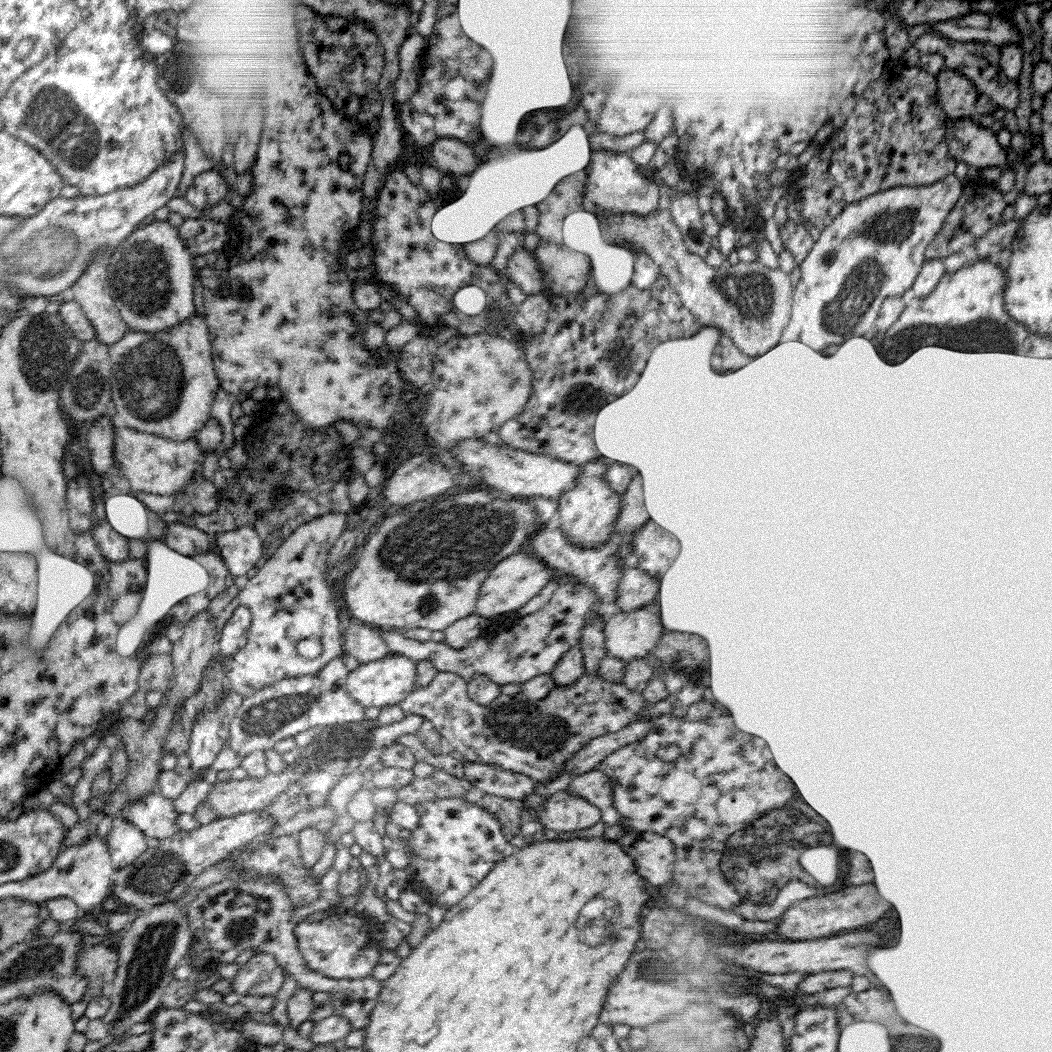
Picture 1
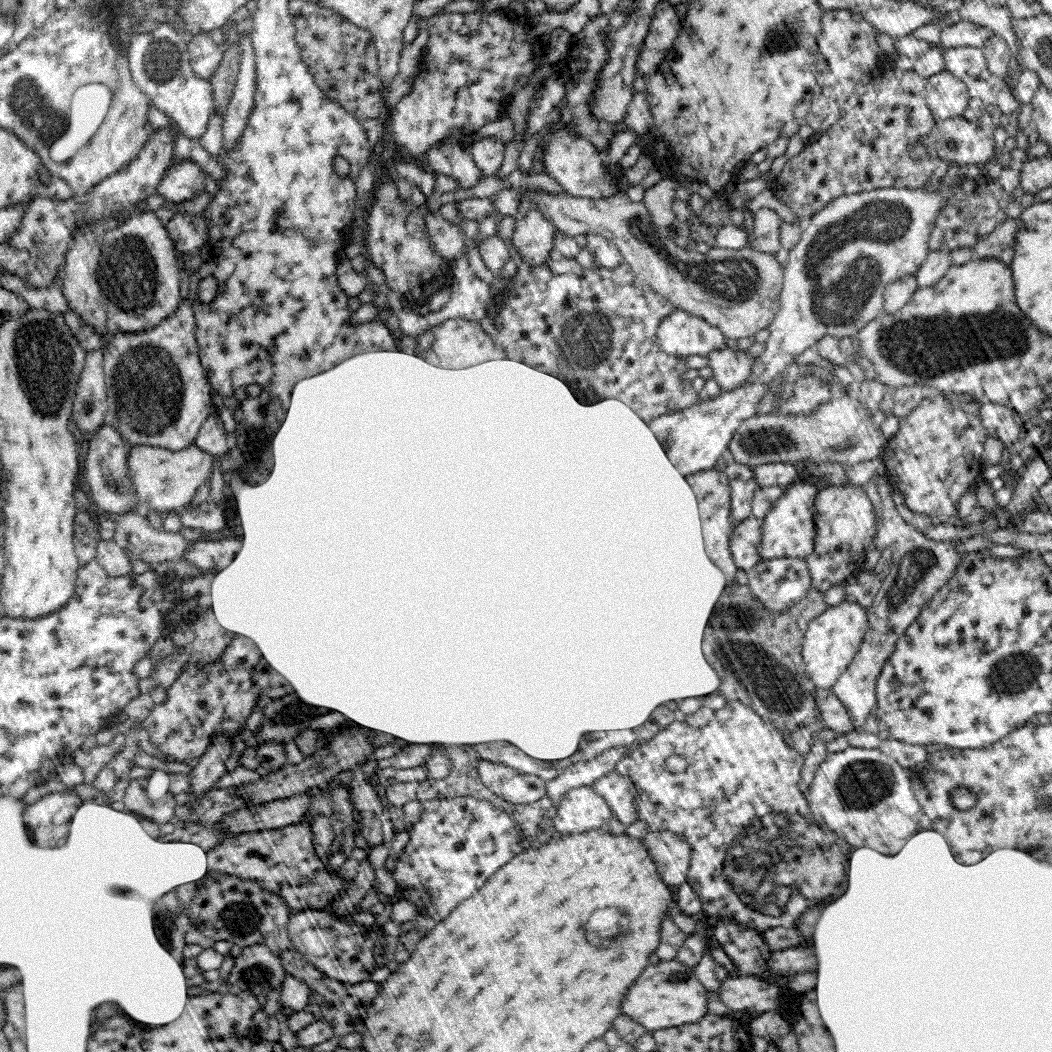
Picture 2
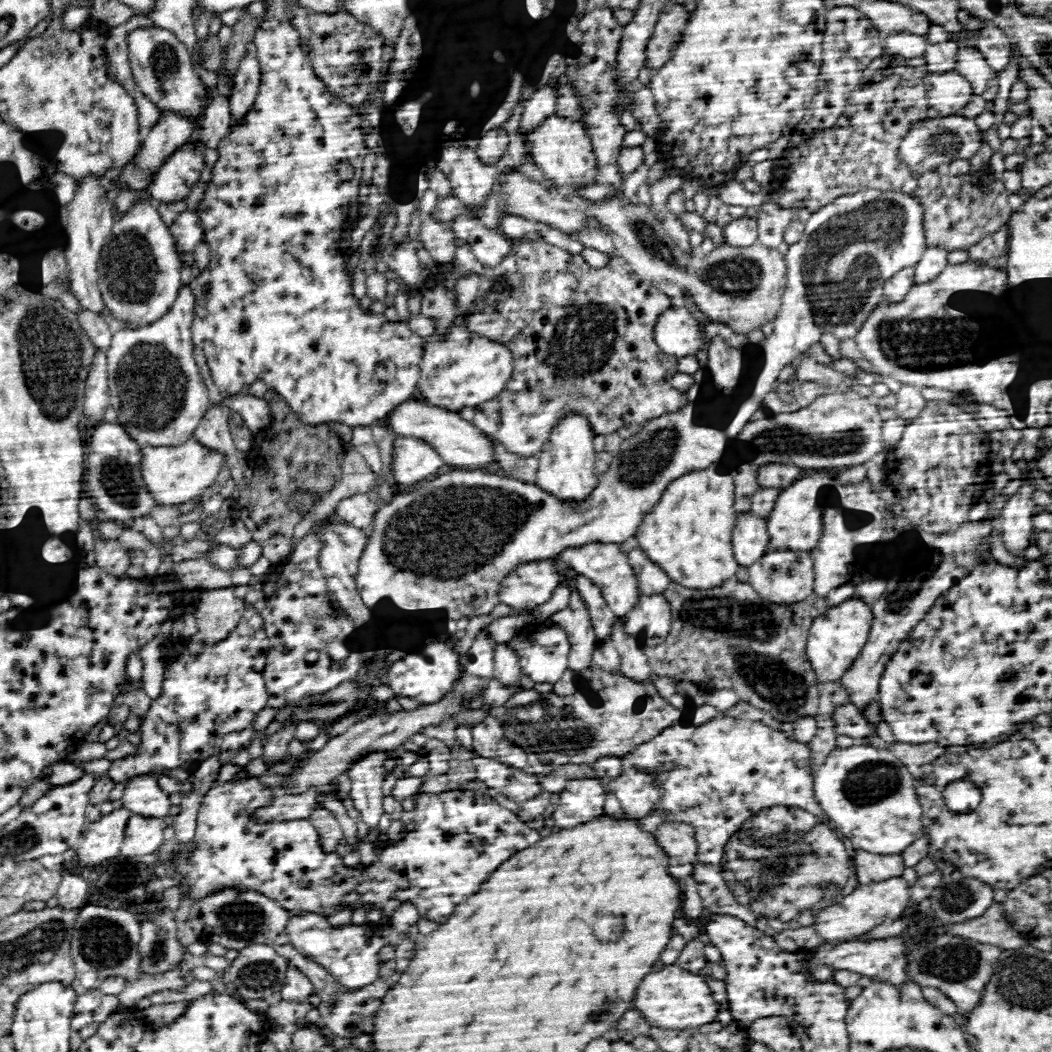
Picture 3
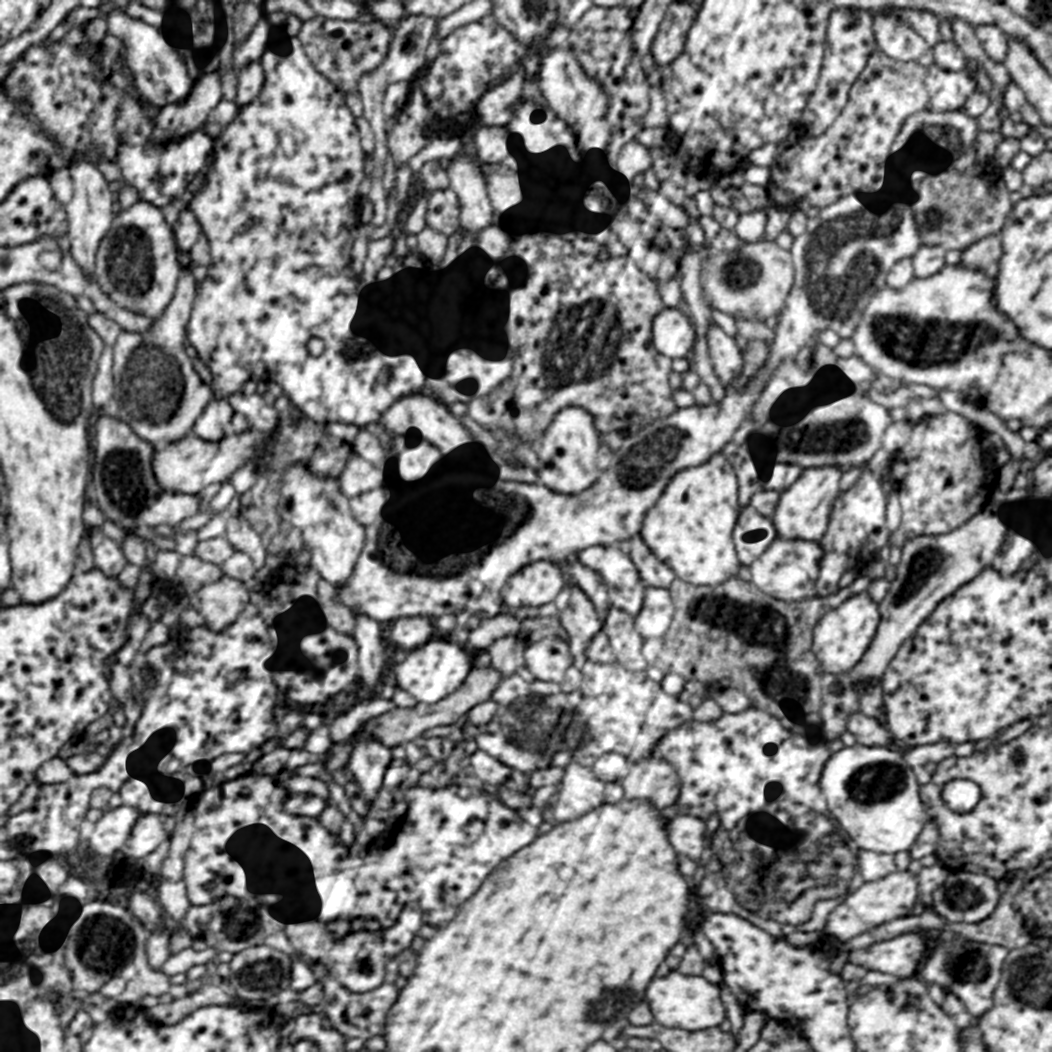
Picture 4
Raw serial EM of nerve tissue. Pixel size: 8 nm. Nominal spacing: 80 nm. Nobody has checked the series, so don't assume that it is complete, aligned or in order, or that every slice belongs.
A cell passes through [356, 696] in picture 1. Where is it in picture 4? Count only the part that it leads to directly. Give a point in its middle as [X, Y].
[433, 672]

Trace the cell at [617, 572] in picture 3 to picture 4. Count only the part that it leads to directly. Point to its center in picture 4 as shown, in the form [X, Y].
[626, 590]

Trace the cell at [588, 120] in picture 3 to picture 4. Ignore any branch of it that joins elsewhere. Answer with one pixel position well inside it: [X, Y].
[601, 40]

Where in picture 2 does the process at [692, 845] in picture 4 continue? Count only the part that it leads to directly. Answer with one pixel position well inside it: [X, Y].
[672, 855]

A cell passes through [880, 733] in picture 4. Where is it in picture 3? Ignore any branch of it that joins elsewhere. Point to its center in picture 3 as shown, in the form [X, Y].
[849, 721]

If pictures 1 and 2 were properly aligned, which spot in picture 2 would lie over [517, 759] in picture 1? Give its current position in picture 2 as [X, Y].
[535, 764]

